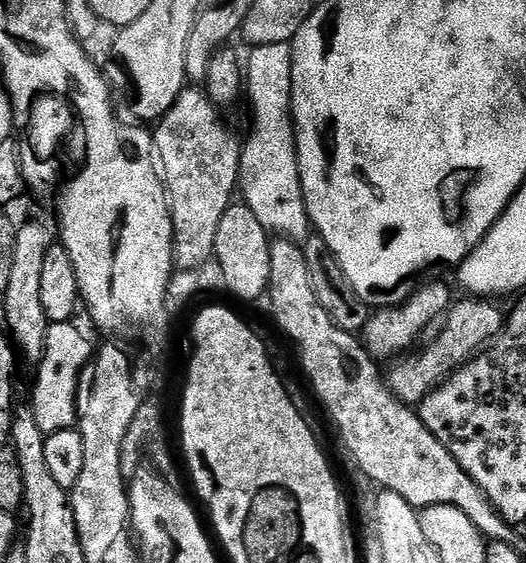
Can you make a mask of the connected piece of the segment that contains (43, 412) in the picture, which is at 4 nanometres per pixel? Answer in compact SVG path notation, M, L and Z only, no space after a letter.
M48 323L45 338L45 354L42 362L37 366L39 372L35 376L35 393L31 396L29 407L37 418L37 426L41 426L44 434L57 430L75 428L75 399L79 389L79 376L83 367L91 360L93 347L87 341L87 336L74 323Z

